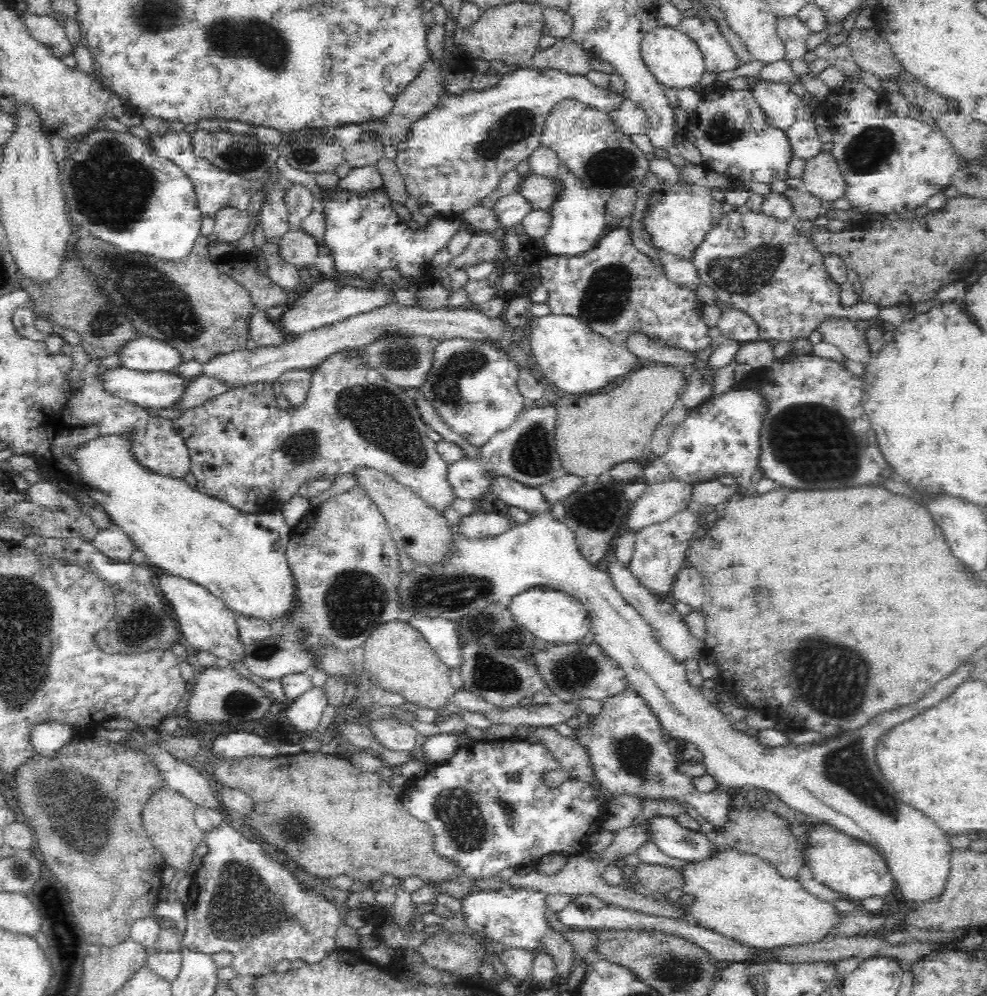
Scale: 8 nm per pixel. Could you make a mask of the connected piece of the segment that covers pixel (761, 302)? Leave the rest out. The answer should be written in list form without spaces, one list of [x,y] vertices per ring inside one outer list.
[[[741,209],[724,213],[722,218],[720,218],[720,222],[718,222],[718,224],[716,224],[716,226],[714,226],[708,234],[706,234],[702,244],[696,248],[692,263],[694,263],[694,267],[698,269],[698,275],[700,275],[700,279],[702,279],[703,284],[714,290],[717,298],[716,302],[722,302],[725,306],[740,309],[752,316],[752,319],[756,321],[759,328],[759,341],[774,339],[779,342],[785,341],[789,343],[791,341],[806,338],[810,336],[812,332],[817,332],[819,330],[818,326],[822,326],[822,324],[824,324],[824,320],[830,320],[830,318],[835,318],[835,320],[847,318],[853,323],[856,321],[861,321],[871,324],[877,322],[878,314],[880,314],[880,310],[882,310],[882,306],[874,302],[861,302],[852,306],[842,305],[842,303],[840,303],[841,285],[838,284],[838,282],[834,282],[834,280],[830,277],[830,274],[826,271],[826,266],[824,265],[824,255],[816,249],[814,245],[812,245],[810,238],[800,235],[799,230],[795,227],[795,222],[781,221],[780,219],[765,215],[763,212],[755,213]]]

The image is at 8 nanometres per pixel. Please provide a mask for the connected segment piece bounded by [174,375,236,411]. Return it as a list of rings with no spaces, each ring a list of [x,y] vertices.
[[[201,375],[192,380],[188,388],[186,388],[187,396],[183,402],[174,410],[187,411],[188,409],[196,408],[208,402],[209,399],[217,398],[226,392],[234,389],[236,386],[223,382],[212,376]]]

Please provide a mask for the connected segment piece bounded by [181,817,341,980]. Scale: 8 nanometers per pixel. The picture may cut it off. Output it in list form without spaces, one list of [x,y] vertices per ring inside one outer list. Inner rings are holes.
[[[224,817],[218,826],[203,835],[209,852],[200,868],[191,878],[190,894],[186,904],[187,924],[182,946],[203,954],[224,951],[232,955],[234,974],[241,980],[259,977],[274,971],[282,960],[300,960],[304,964],[316,964],[324,956],[336,951],[336,930],[340,924],[340,908],[330,902],[330,891],[315,894],[308,892],[304,884],[272,852],[262,850],[254,838],[246,838],[232,826],[229,817]]]

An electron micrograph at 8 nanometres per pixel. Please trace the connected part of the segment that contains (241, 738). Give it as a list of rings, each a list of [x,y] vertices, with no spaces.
[[[246,729],[224,734],[222,738],[218,736],[218,740],[214,742],[211,750],[220,757],[234,759],[251,756],[270,758],[279,754],[278,748],[274,744],[270,744],[266,739],[250,733]]]

